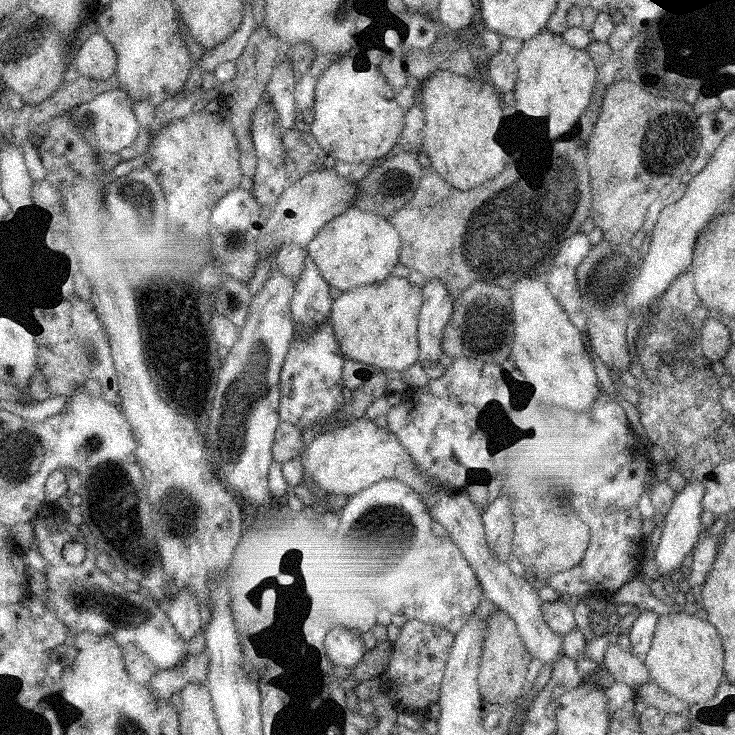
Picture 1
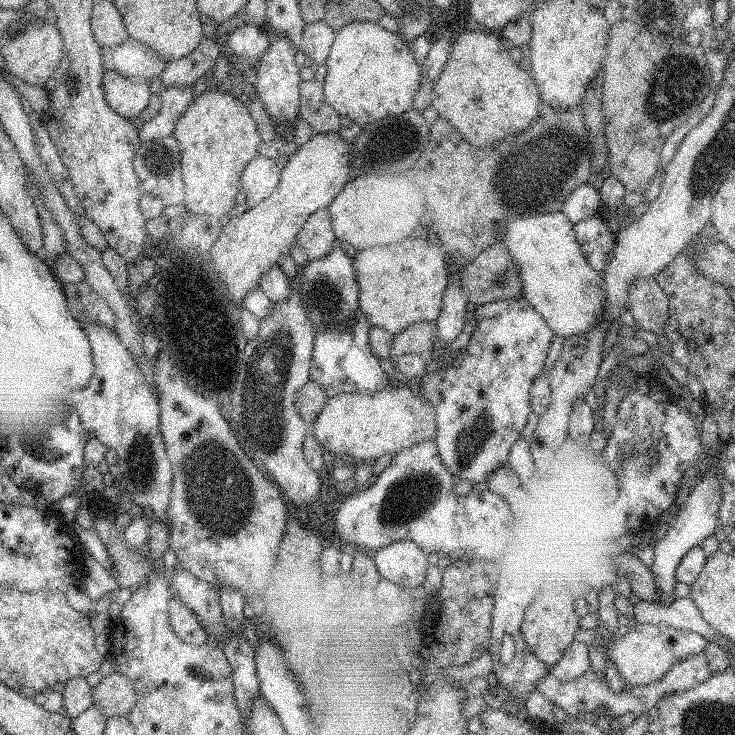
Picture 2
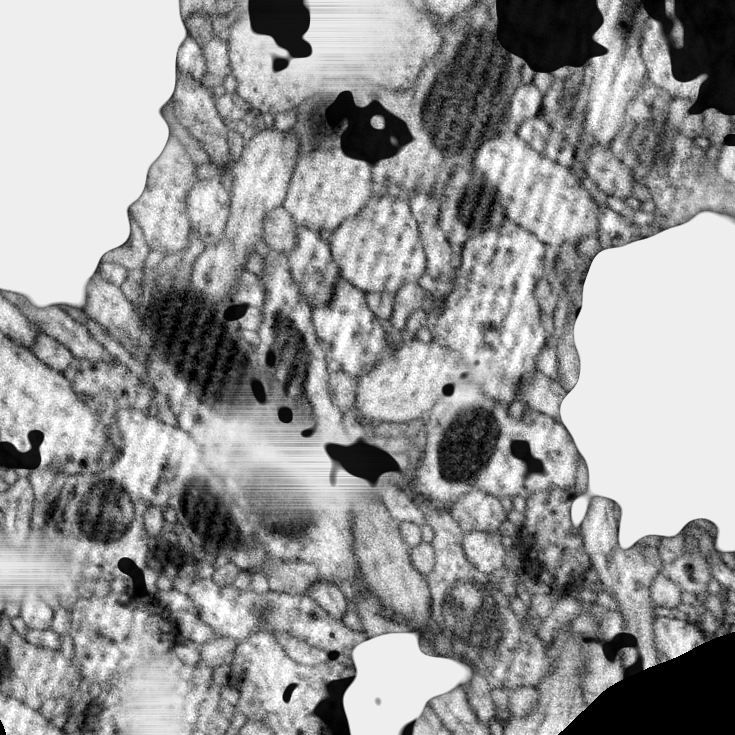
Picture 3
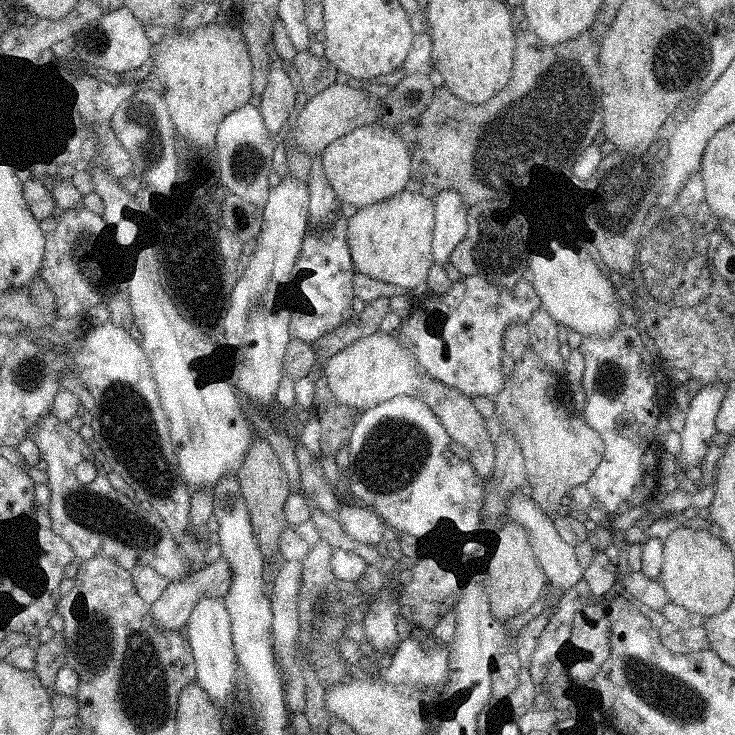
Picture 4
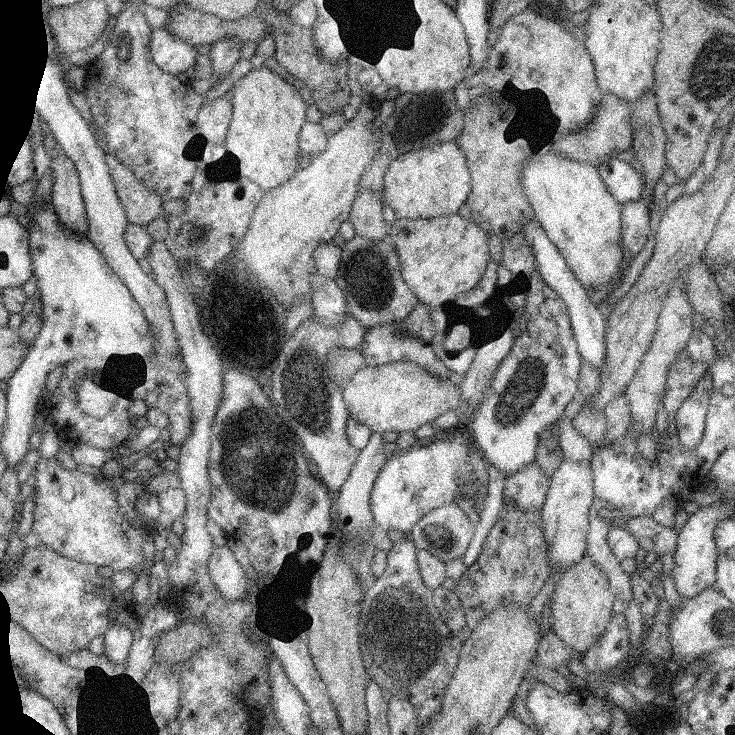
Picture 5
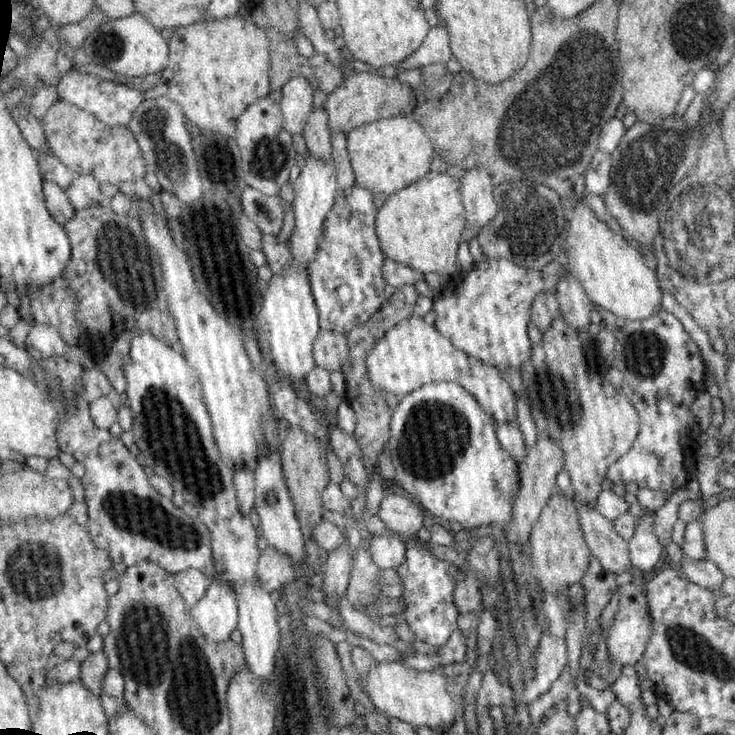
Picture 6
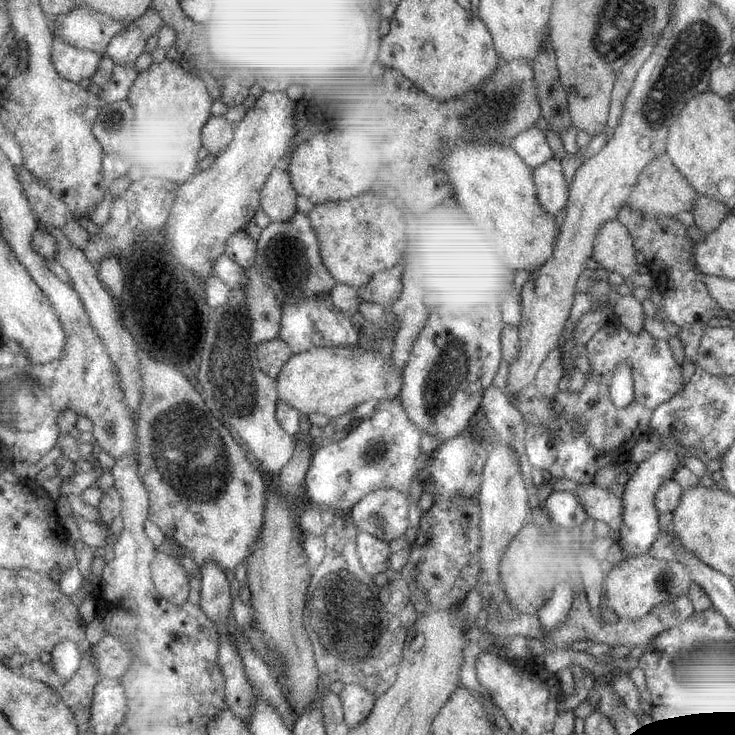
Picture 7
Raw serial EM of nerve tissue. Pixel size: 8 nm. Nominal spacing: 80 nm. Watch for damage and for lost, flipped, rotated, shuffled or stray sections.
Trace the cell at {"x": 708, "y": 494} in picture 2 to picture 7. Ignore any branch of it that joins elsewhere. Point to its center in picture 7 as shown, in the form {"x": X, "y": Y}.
{"x": 639, "y": 527}

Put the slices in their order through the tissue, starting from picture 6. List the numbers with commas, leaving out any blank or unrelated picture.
6, 4, 1, 3, 2, 7, 5

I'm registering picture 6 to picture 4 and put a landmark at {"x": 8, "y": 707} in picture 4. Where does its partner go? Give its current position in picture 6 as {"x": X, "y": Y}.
{"x": 61, "y": 715}

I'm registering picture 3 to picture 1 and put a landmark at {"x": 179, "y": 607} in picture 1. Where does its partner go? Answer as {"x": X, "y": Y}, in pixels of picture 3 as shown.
{"x": 316, "y": 584}

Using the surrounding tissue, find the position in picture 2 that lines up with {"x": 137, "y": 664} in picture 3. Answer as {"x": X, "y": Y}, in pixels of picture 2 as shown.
{"x": 27, "y": 585}

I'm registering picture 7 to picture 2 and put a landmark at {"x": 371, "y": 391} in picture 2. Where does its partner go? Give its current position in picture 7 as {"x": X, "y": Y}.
{"x": 340, "y": 344}

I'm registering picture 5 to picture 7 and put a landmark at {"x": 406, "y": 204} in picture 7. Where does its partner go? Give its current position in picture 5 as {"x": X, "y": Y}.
{"x": 495, "y": 225}

